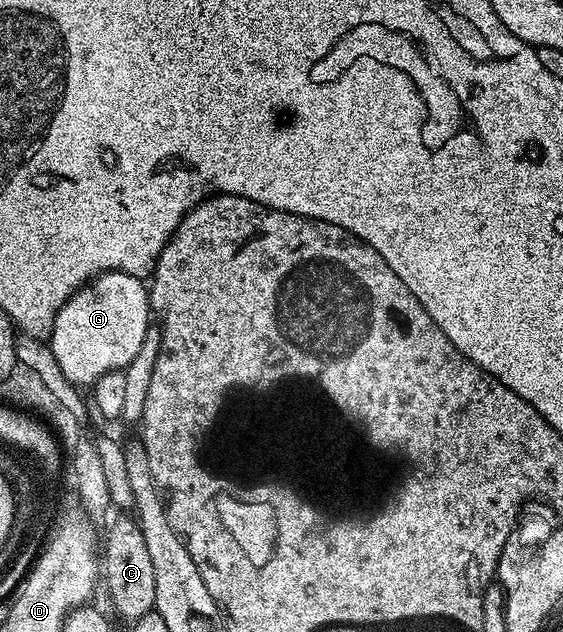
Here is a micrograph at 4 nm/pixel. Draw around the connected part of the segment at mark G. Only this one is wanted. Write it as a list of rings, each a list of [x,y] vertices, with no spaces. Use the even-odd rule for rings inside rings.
[[[104,272],[79,288],[58,310],[50,345],[62,374],[77,386],[91,386],[102,374],[118,372],[128,364],[150,335],[150,292],[145,281],[125,272]]]

